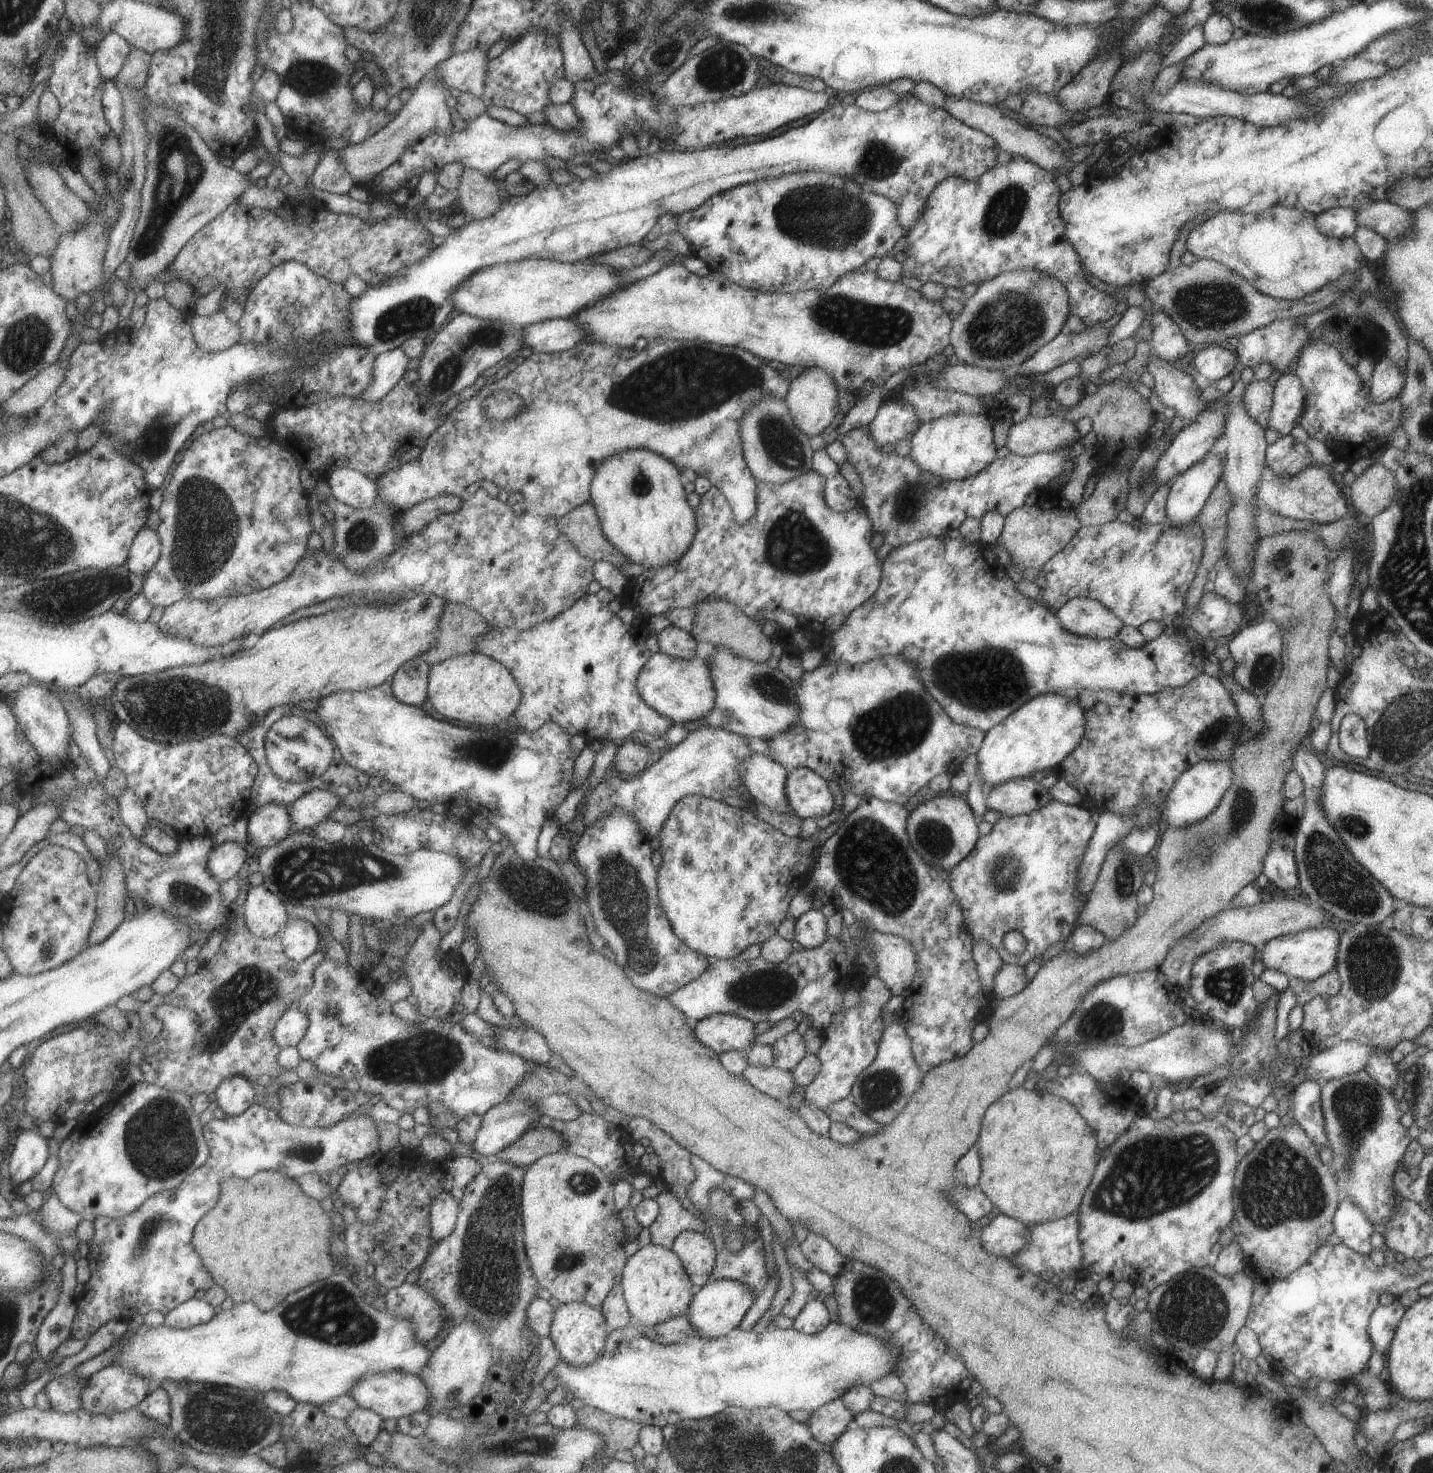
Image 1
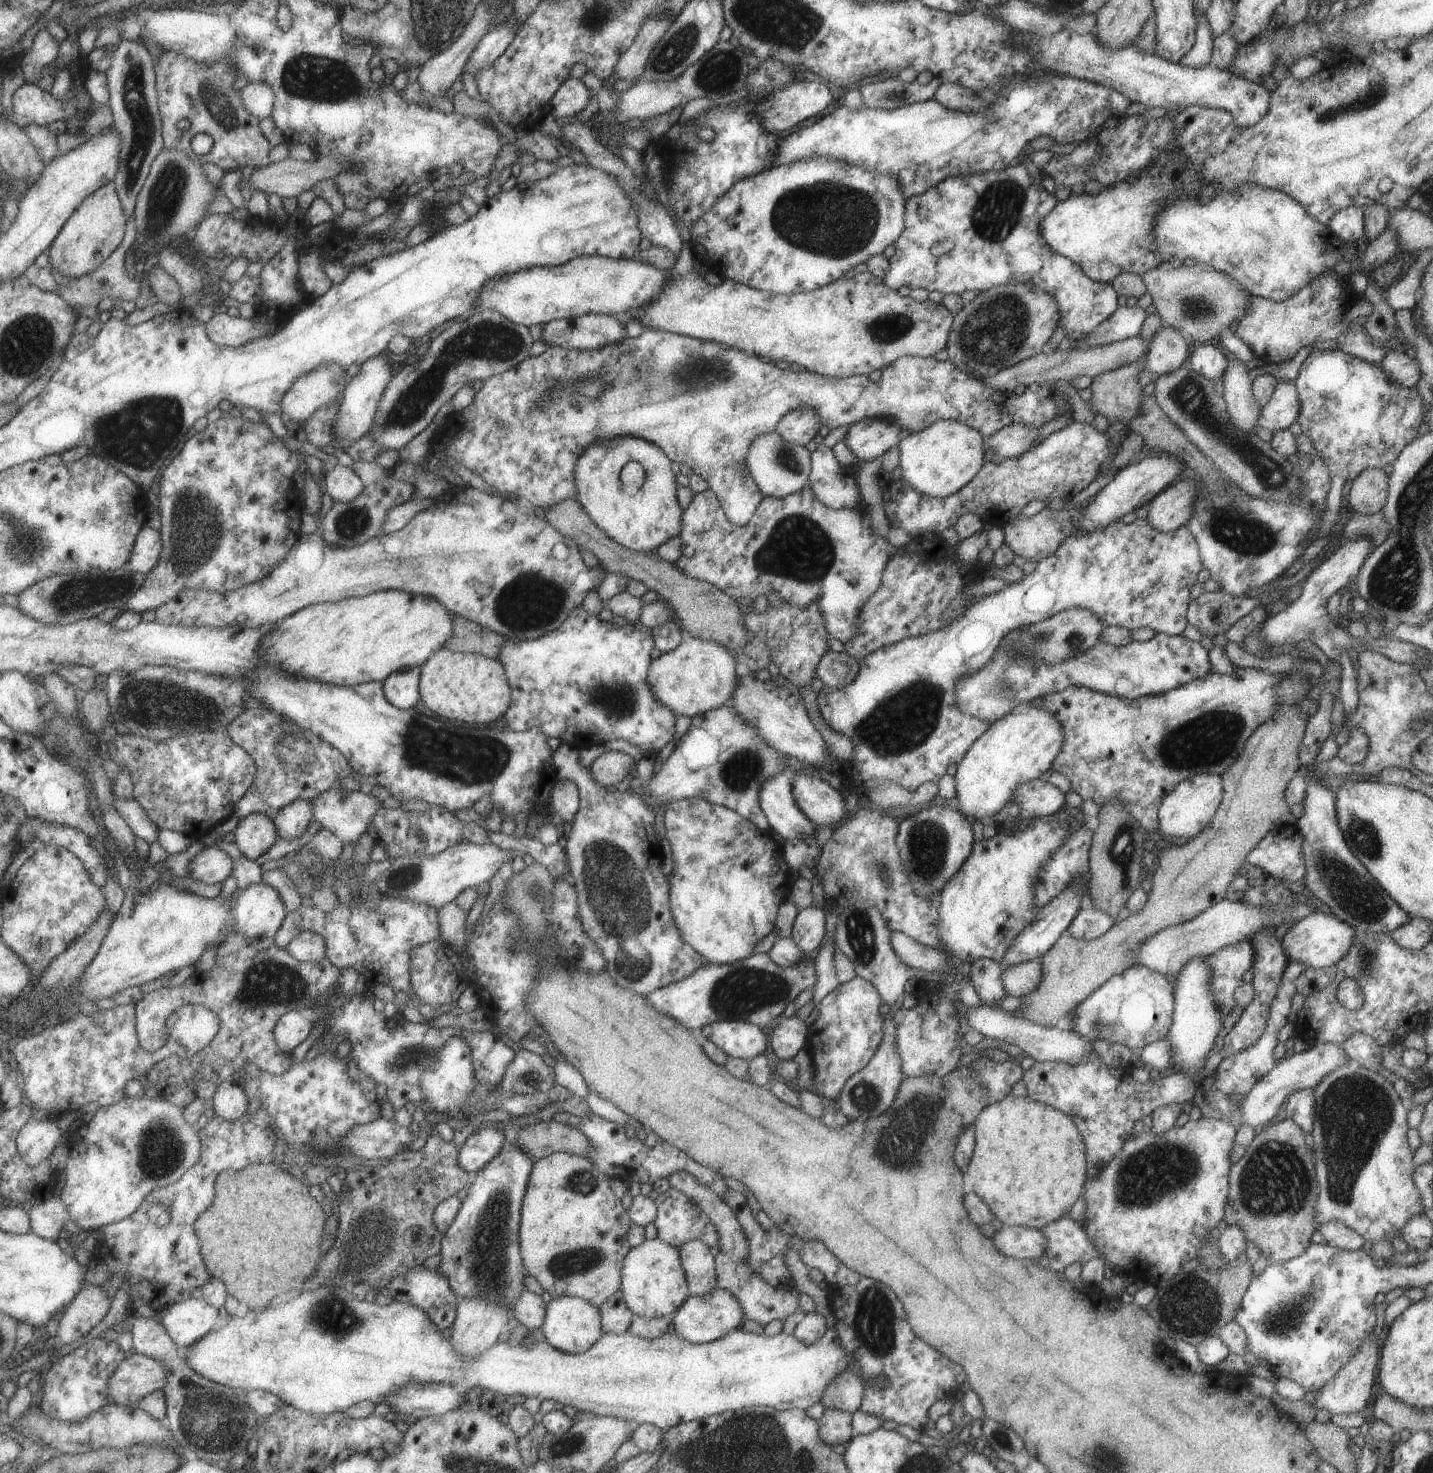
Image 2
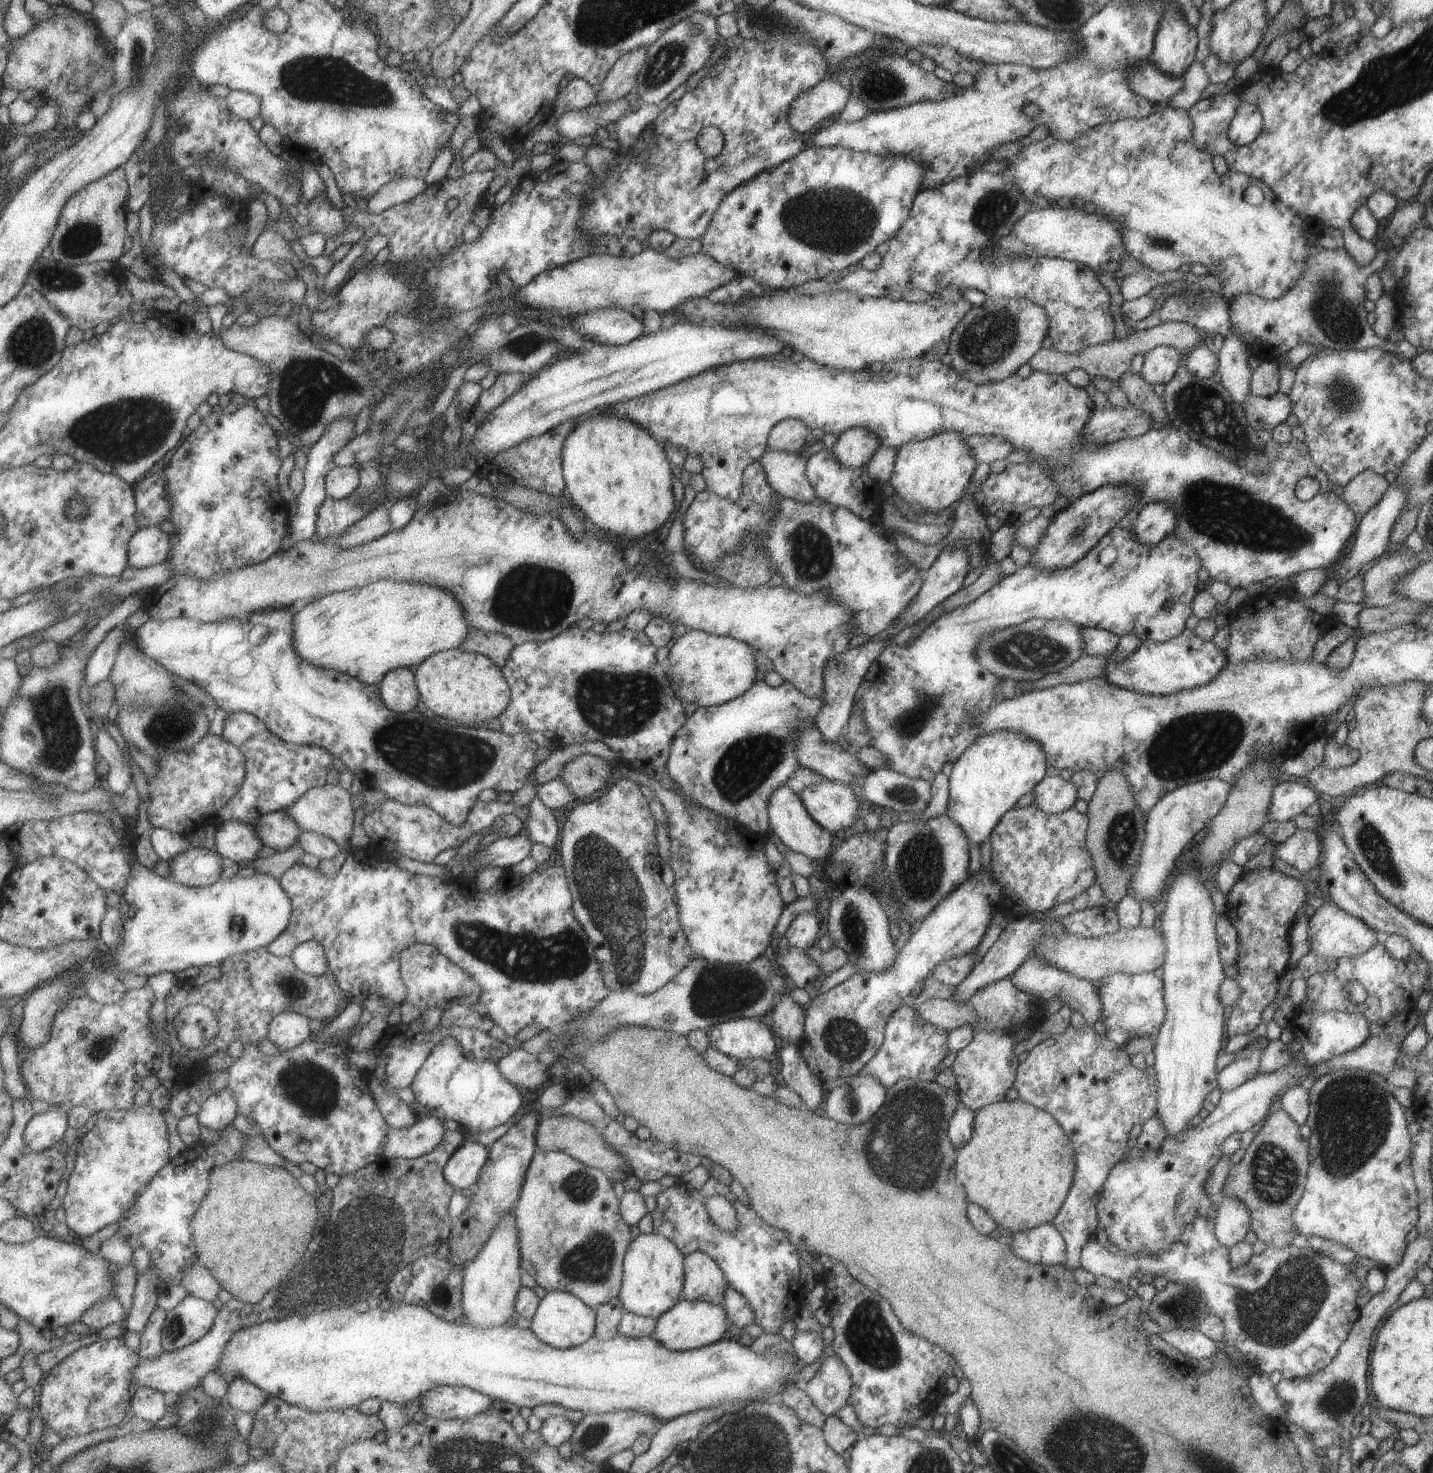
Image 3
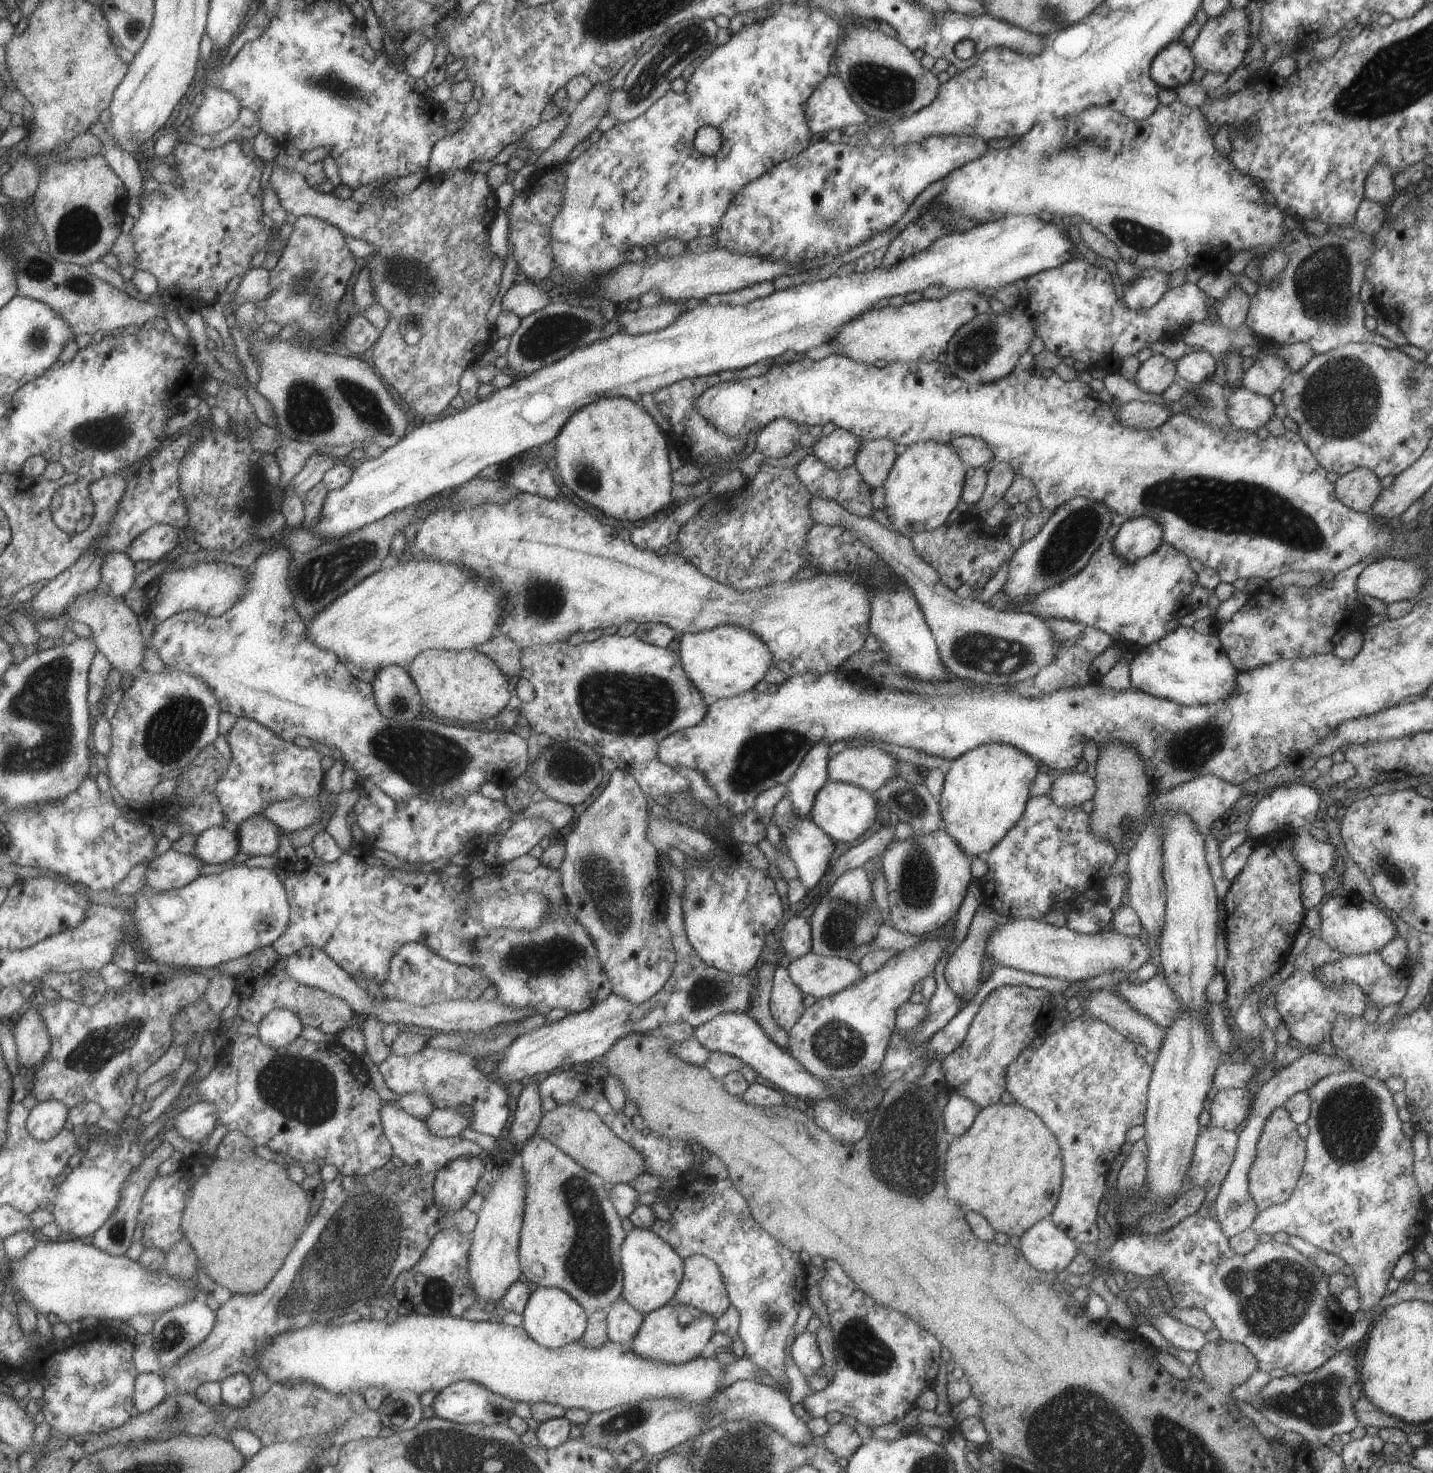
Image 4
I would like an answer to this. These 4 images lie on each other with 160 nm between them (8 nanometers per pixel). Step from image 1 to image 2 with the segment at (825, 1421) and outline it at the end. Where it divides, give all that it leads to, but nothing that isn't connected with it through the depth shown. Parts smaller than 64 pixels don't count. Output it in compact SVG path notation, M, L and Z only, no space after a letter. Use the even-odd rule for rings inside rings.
M824 1408L823 1416L816 1422L819 1426L819 1438L828 1446L846 1444L853 1437L851 1413Z

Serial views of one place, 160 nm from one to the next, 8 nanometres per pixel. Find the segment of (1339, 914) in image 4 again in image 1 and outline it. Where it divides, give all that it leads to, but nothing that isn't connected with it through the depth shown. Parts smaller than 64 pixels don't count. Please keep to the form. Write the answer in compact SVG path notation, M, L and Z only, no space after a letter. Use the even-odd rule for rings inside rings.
M1324 925L1277 936L1269 940L1257 952L1257 956L1265 969L1285 974L1289 979L1299 978L1299 980L1309 981L1334 969L1337 960L1337 946L1339 946L1339 934L1333 928Z

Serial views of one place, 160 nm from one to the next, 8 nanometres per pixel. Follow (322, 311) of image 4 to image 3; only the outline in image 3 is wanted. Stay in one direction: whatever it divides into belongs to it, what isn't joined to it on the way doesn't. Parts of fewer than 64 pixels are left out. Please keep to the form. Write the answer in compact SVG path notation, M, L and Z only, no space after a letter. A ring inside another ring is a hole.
M325 193L312 199L303 211L309 217L311 230L319 232L324 238L339 236L341 232L347 230L343 212L333 206L333 202Z

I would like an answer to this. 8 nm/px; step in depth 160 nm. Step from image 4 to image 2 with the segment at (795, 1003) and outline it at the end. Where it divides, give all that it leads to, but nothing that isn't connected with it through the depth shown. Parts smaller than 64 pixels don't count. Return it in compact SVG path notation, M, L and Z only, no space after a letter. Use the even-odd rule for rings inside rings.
M797 1016L778 1020L768 1044L771 1058L793 1059L797 1052L805 1048L808 1040L807 1032L809 1030L804 1021Z

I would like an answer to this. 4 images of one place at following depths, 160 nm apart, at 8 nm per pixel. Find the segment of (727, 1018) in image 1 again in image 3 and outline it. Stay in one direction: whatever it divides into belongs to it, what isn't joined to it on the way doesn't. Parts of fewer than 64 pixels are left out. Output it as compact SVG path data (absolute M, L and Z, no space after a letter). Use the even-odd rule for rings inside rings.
M735 1018L715 1024L704 1032L710 1047L735 1061L759 1059L776 1063L775 1035L758 1019Z

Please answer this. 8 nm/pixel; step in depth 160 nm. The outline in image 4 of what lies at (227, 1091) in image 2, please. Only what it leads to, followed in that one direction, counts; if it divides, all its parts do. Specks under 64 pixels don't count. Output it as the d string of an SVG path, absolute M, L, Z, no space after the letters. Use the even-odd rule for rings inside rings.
M201 1101L183 1111L174 1112L175 1128L189 1141L203 1143L220 1124L220 1116L215 1103Z

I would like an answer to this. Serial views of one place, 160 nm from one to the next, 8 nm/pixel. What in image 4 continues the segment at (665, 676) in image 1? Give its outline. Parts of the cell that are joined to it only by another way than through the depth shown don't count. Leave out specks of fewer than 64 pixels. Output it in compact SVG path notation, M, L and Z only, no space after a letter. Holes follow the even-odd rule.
M719 625L698 633L682 633L677 648L679 662L687 680L704 697L729 698L755 687L772 664L766 644L748 629L735 625Z

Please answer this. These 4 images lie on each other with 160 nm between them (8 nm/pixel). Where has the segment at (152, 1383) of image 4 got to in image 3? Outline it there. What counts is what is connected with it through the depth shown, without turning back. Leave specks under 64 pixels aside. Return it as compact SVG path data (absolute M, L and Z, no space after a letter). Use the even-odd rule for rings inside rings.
M139 1387L133 1397L131 1408L136 1417L150 1423L159 1422L170 1408L170 1398L159 1390Z

